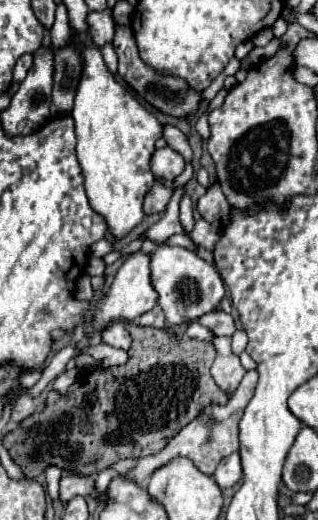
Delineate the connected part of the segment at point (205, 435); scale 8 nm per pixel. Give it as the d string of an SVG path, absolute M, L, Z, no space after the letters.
M249 370L249 372L243 376L239 388L235 390L235 394L231 396L231 400L229 400L225 406L221 406L221 404L209 404L209 406L205 406L205 408L201 410L201 414L199 414L193 422L189 422L189 424L169 442L169 446L165 446L165 450L161 450L159 454L151 454L151 456L141 458L139 464L137 464L133 470L127 472L127 476L133 478L133 480L137 480L139 484L145 484L145 482L149 480L149 476L153 474L153 470L157 470L159 466L163 466L165 462L169 462L169 458L175 458L175 456L193 458L193 462L197 464L197 468L199 468L201 472L213 476L213 472L215 472L215 468L219 466L219 462L221 462L225 456L229 456L229 454L233 454L235 450L239 450L237 424L239 424L239 420L241 420L241 414L243 414L247 402L251 400L251 396L253 396L253 392L255 392L255 384L257 384L257 370Z

